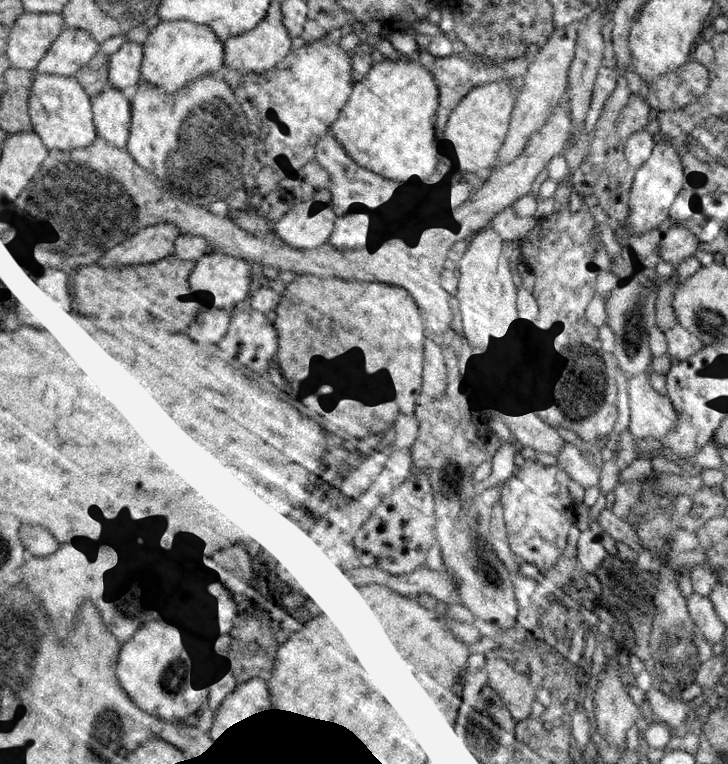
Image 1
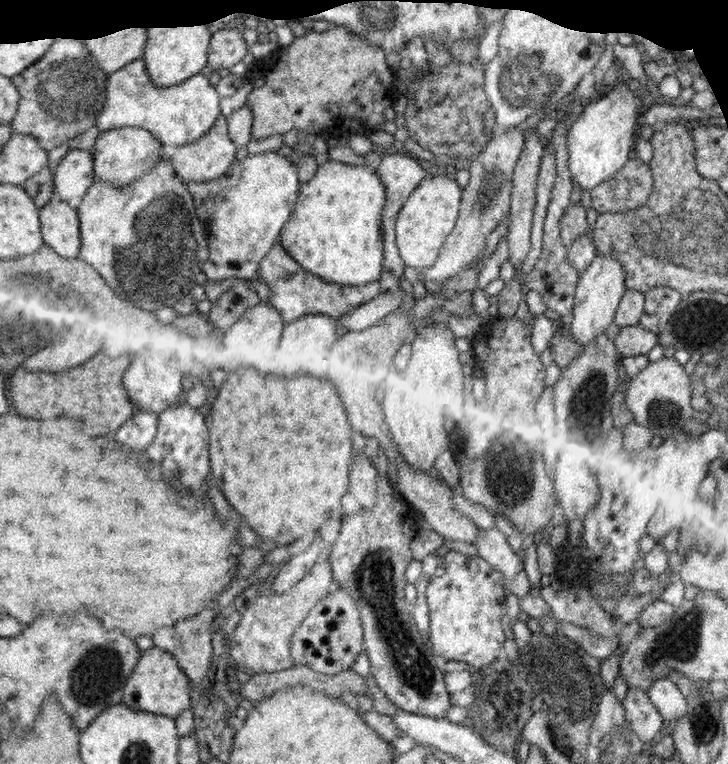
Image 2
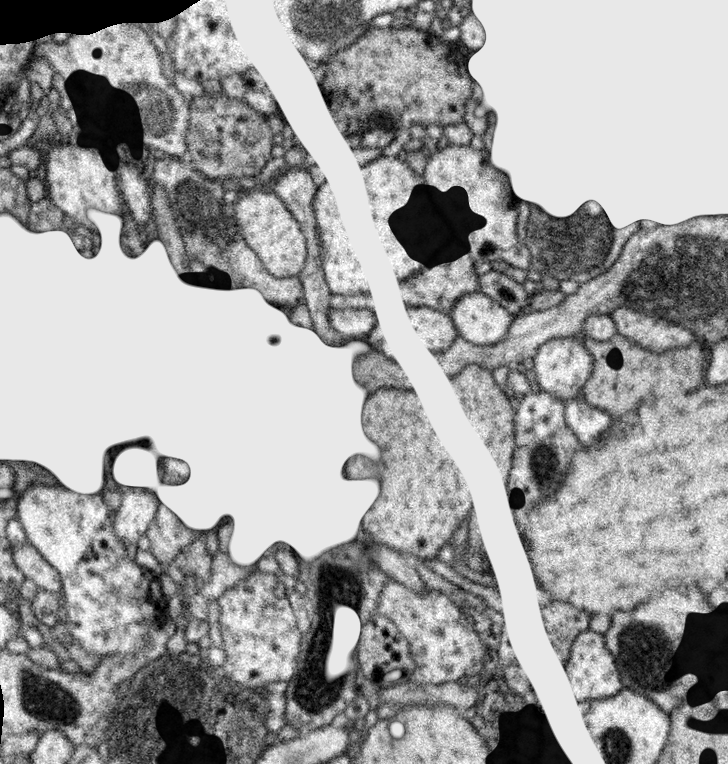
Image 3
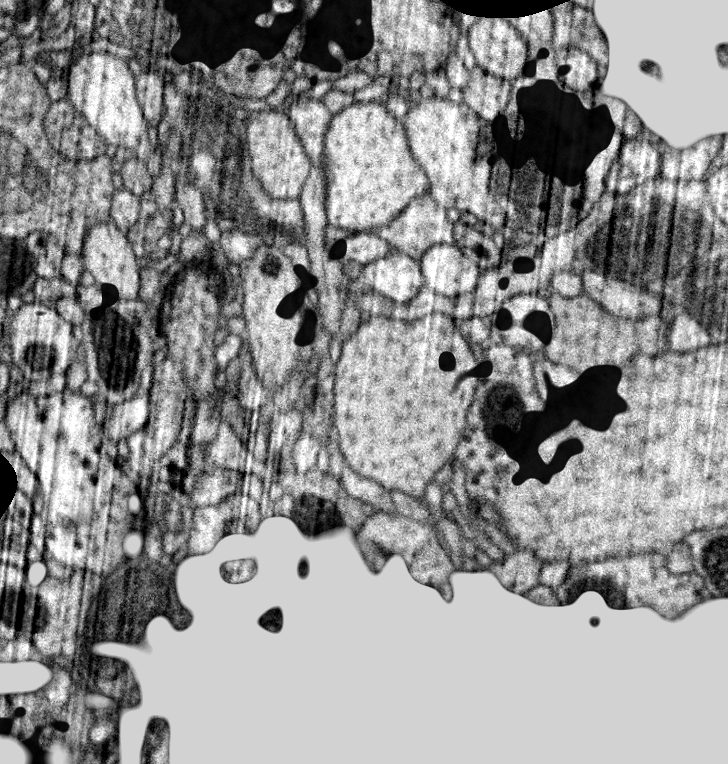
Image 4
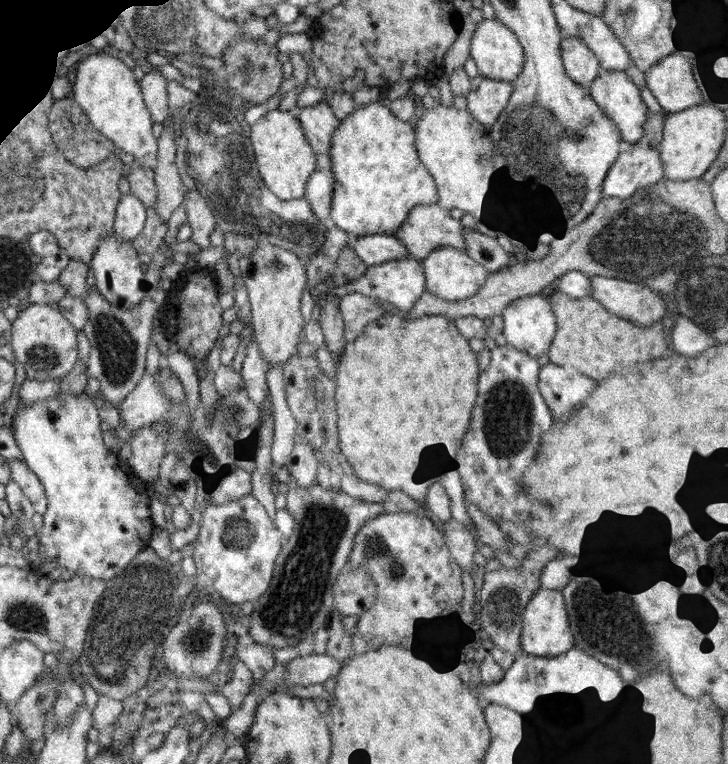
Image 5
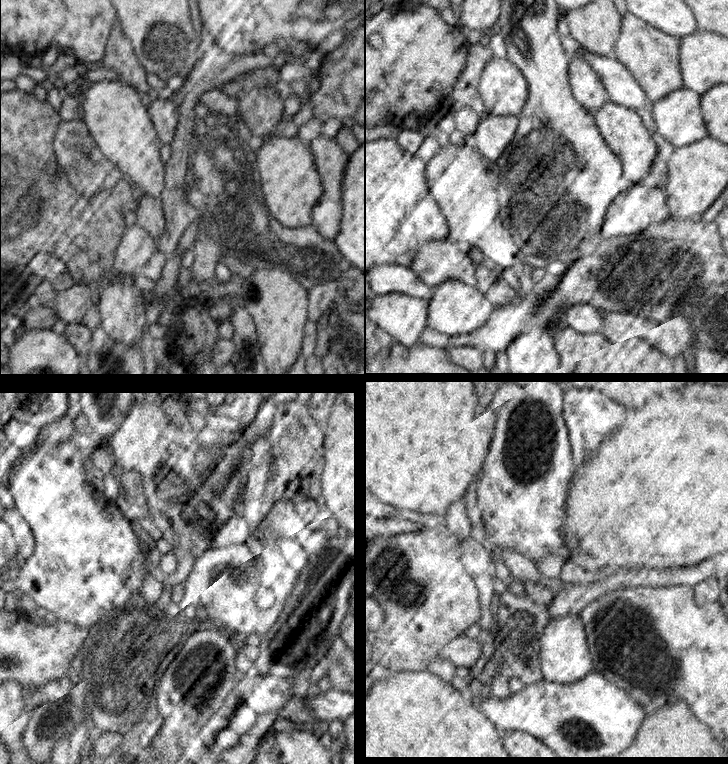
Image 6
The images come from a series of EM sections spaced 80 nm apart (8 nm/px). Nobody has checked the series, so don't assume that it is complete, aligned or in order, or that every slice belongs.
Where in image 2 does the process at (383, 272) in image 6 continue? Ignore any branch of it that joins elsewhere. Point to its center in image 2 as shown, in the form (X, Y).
(364, 316)

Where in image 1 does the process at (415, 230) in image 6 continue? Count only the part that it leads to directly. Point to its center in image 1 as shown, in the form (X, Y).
(387, 127)

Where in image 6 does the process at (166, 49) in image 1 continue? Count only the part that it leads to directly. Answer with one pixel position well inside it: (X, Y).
(587, 89)

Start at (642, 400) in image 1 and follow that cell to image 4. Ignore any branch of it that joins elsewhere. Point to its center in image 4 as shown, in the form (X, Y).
(126, 418)

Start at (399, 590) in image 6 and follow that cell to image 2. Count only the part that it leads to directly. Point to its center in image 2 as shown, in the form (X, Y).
(263, 633)

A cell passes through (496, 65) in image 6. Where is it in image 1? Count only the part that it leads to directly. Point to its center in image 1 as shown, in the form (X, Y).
(230, 4)

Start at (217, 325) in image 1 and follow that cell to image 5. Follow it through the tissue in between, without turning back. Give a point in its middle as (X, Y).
(564, 389)

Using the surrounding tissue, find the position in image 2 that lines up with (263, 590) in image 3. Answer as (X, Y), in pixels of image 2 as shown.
(449, 568)

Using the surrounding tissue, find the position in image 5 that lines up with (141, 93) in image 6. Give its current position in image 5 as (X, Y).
(137, 69)

